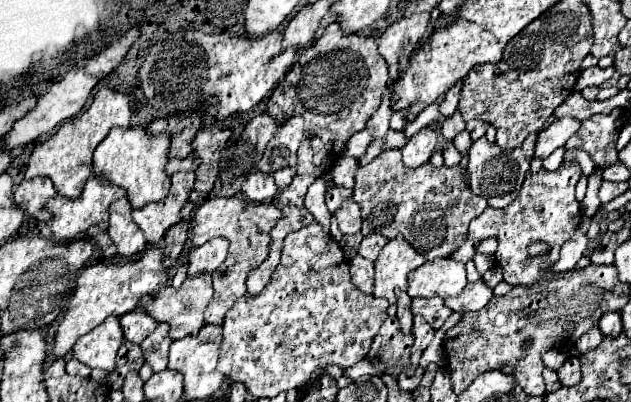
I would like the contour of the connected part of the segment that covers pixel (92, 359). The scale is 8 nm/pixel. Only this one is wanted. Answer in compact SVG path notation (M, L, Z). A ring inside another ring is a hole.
M111 315L99 327L89 331L75 343L73 357L89 367L113 371L121 343L123 343L123 331L119 319Z

